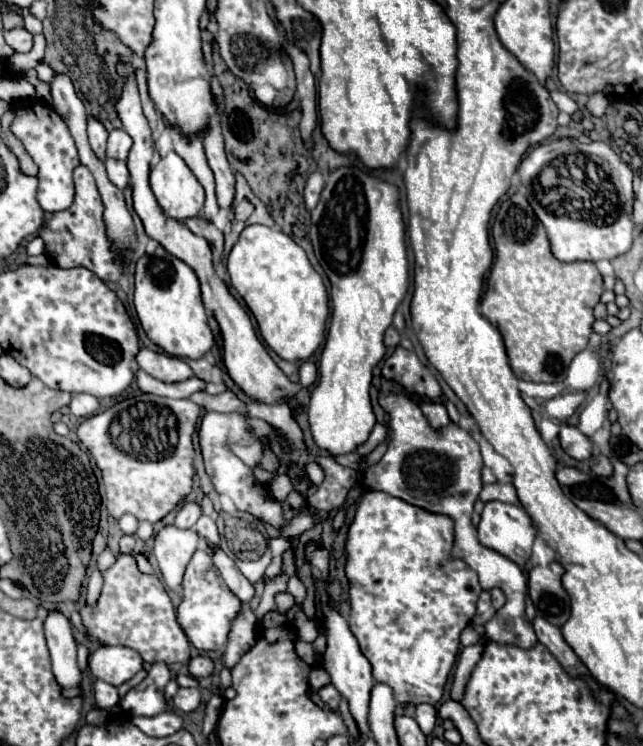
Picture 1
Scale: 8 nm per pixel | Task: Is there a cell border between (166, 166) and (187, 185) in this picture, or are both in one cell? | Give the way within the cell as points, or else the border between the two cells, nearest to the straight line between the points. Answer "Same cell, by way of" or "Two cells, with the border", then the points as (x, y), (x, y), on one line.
Same cell, by way of (181, 191)

